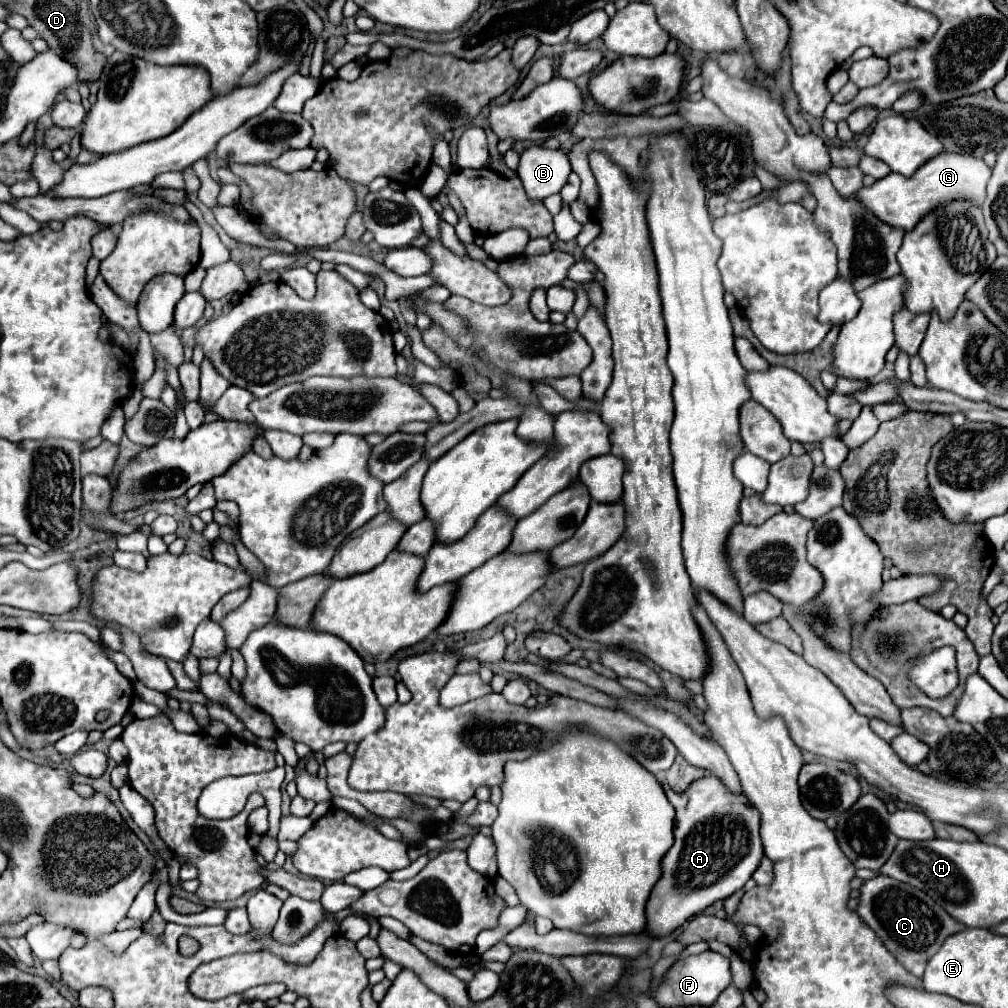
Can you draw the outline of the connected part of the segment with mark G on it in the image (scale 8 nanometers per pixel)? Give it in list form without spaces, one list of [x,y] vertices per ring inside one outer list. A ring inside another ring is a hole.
[[[942,152],[940,156],[934,156],[922,168],[918,168],[914,176],[904,178],[900,174],[890,172],[888,176],[876,180],[872,186],[860,188],[854,196],[870,214],[874,214],[884,224],[892,228],[912,230],[920,220],[920,216],[924,216],[924,212],[930,212],[932,208],[936,208],[936,204],[944,204],[944,200],[966,198],[972,200],[974,204],[982,204],[988,180],[990,180],[990,168],[984,164],[984,160],[974,158],[970,154]]]

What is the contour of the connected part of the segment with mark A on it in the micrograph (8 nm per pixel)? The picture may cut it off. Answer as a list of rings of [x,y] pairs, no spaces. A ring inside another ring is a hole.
[[[704,776],[696,782],[692,782],[690,788],[682,794],[672,792],[666,784],[664,784],[664,790],[666,790],[670,804],[676,810],[674,846],[662,858],[662,864],[660,864],[662,876],[654,884],[650,898],[648,898],[648,904],[646,904],[644,934],[652,936],[652,938],[662,938],[662,936],[672,934],[686,920],[700,914],[710,904],[714,904],[718,900],[726,900],[728,896],[732,896],[738,888],[742,888],[746,884],[746,880],[758,868],[760,858],[764,856],[762,842],[758,836],[760,816],[758,816],[756,808],[744,796],[736,796],[736,794],[726,792],[724,784],[720,784],[720,780],[716,780],[716,776]]]

